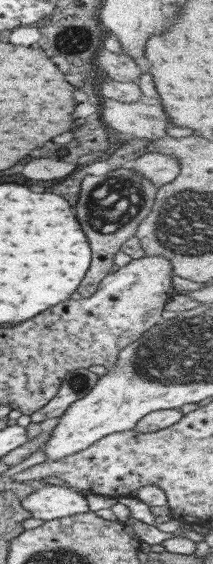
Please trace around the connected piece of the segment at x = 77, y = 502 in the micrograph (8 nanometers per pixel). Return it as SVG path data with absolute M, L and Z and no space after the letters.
M63 487L34 490L22 499L20 505L33 518L43 521L89 512L85 498Z

